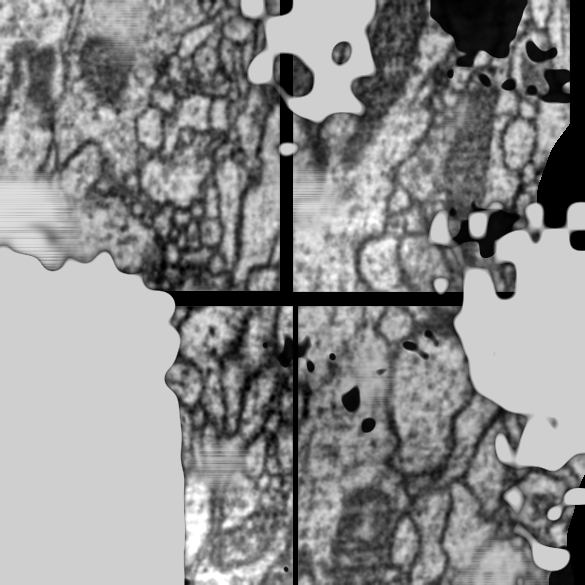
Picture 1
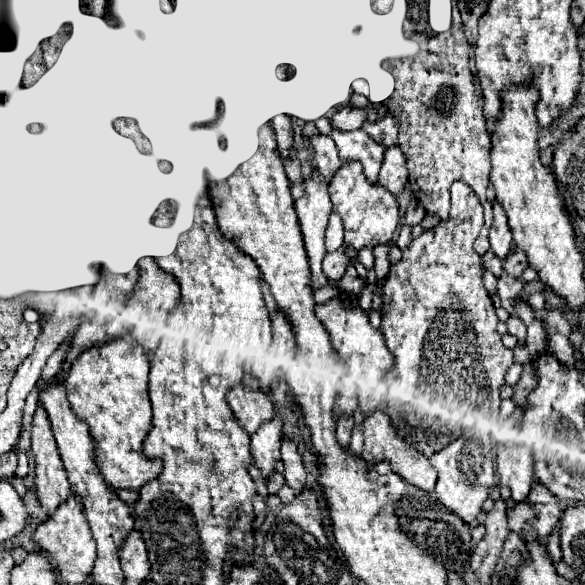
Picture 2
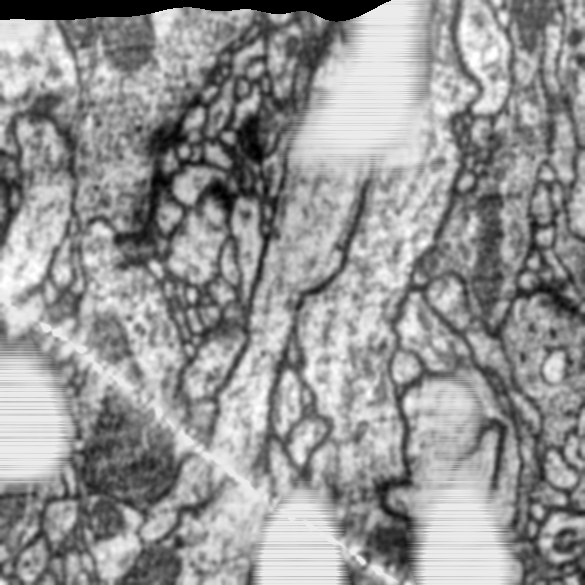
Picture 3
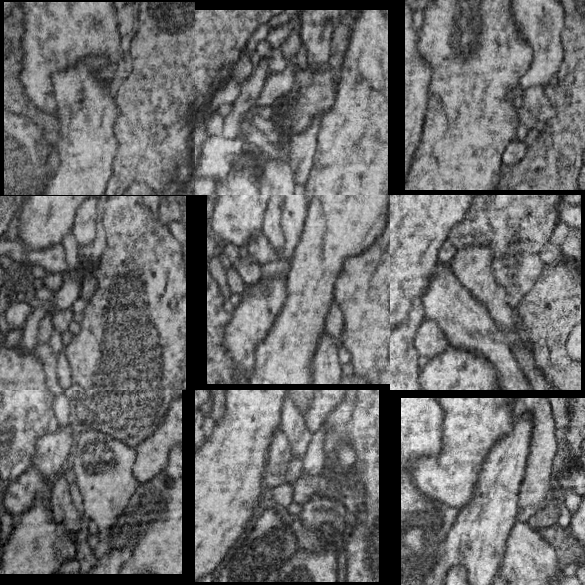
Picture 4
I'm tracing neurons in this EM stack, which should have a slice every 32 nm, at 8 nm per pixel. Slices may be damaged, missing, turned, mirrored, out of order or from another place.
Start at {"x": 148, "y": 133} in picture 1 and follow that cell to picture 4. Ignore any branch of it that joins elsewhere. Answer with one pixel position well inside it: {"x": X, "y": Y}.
{"x": 200, "y": 189}

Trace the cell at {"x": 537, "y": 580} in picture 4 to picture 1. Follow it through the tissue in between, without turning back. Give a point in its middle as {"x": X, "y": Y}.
{"x": 467, "y": 532}

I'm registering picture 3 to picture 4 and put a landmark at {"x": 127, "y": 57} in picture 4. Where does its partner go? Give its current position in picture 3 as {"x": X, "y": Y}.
{"x": 86, "y": 96}

